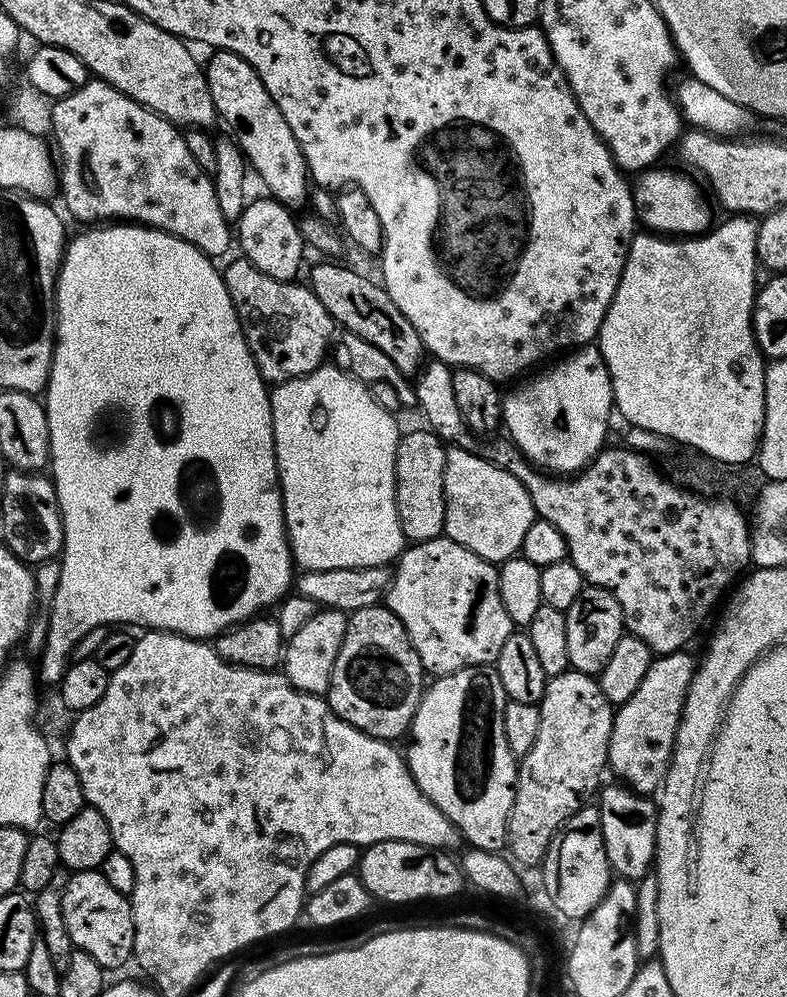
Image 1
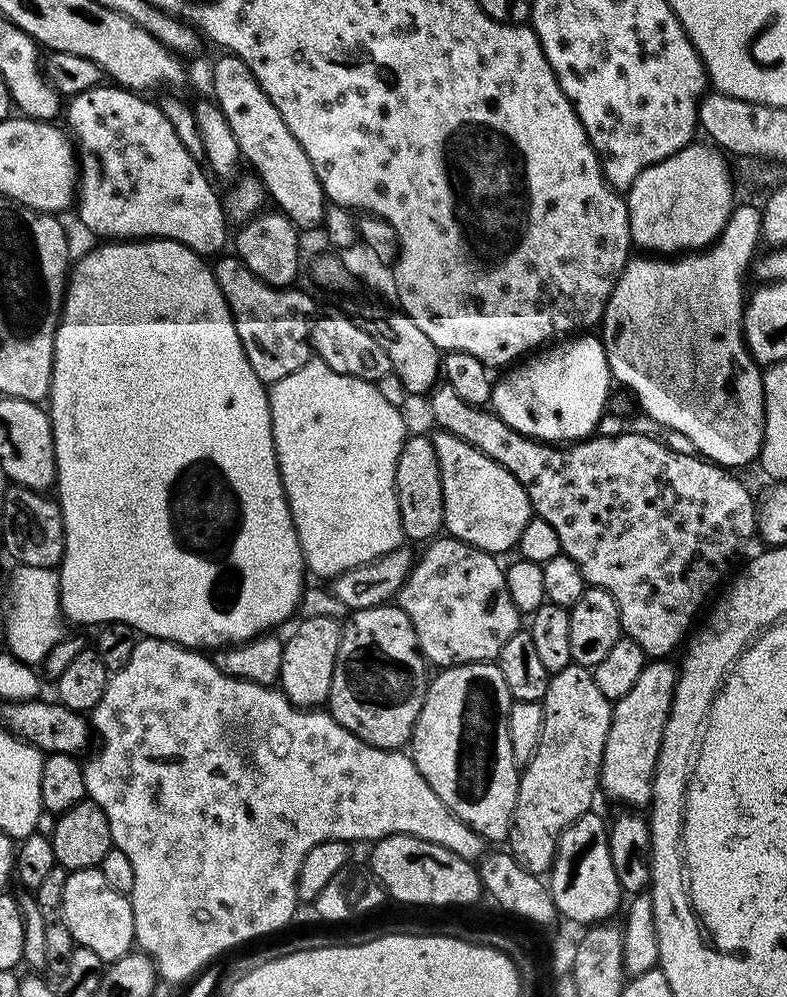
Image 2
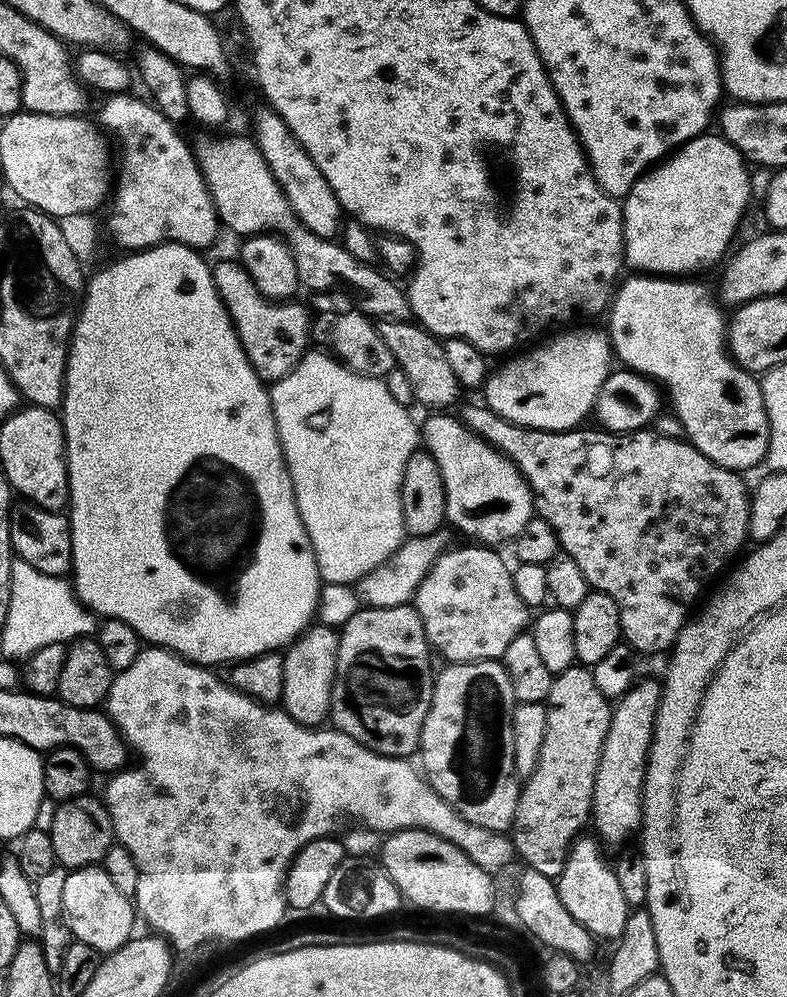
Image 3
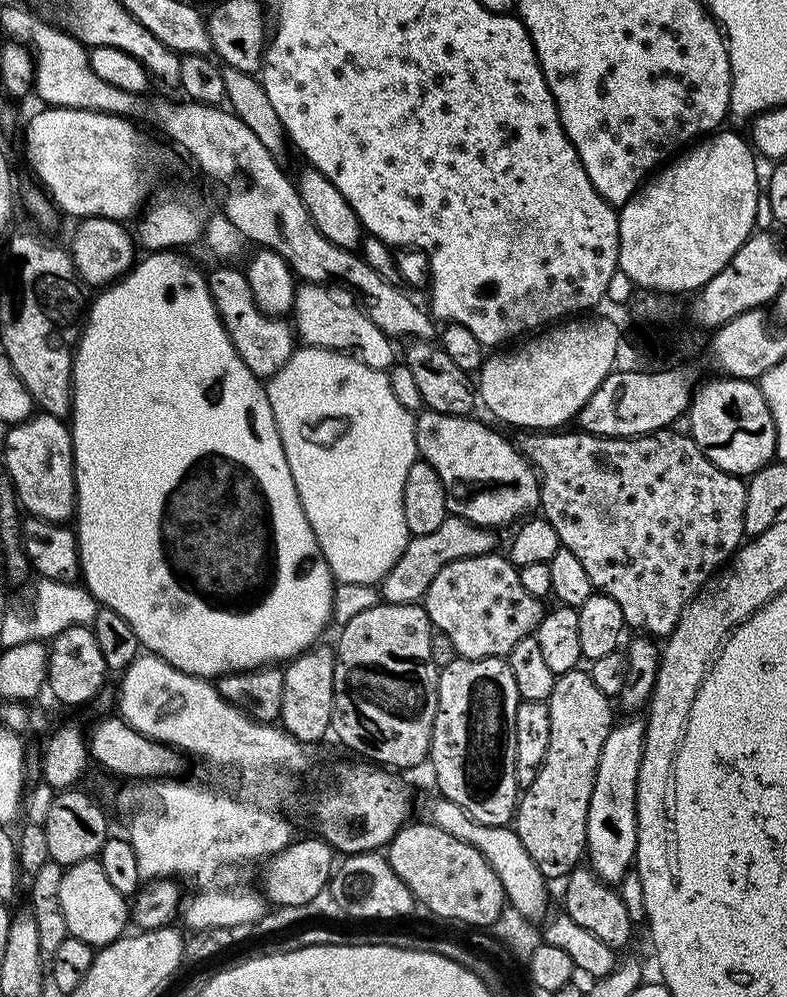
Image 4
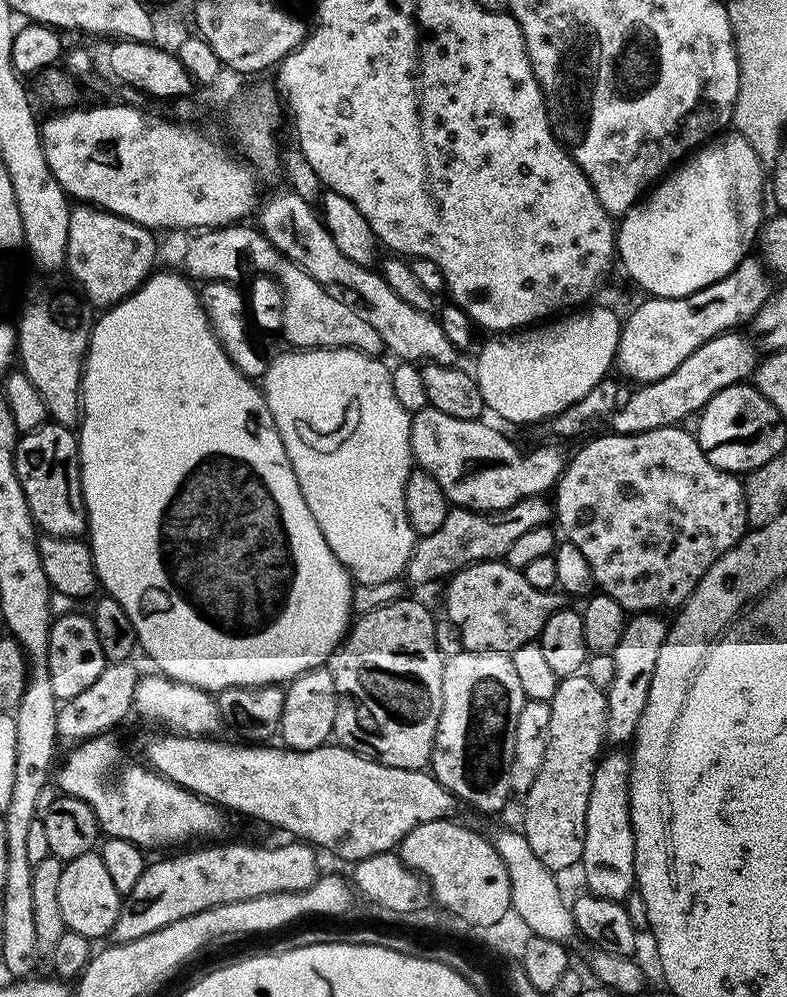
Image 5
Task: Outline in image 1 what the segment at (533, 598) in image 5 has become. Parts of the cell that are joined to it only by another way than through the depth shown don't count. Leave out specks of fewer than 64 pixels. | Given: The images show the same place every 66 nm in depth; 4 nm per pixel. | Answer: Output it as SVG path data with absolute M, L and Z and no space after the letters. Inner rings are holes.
M445 535L405 547L395 561L383 603L400 619L425 673L433 677L457 672L465 666L495 665L498 650L502 650L506 638L510 638L514 630L510 614L506 614L506 606L502 606L497 565L478 558L478 554Z

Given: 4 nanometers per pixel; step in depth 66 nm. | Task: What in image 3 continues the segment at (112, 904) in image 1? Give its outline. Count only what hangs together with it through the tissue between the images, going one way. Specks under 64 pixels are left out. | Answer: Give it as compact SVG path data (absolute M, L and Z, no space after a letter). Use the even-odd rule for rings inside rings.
M102 866L69 871L62 890L62 910L73 937L86 942L86 946L94 946L102 954L117 952L127 940L133 939L132 927L138 924L133 901L115 888Z

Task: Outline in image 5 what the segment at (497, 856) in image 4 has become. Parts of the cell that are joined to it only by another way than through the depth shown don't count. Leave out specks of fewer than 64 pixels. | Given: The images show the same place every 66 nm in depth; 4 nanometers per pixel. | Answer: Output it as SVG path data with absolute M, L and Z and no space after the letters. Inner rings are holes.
M523 831L500 832L491 837L492 845L498 850L502 862L510 874L510 890L512 891L512 910L530 926L533 936L568 942L571 936L577 935L576 923L572 917L572 909L560 893L557 877L542 862L538 862L534 850L530 850L530 842L526 842Z

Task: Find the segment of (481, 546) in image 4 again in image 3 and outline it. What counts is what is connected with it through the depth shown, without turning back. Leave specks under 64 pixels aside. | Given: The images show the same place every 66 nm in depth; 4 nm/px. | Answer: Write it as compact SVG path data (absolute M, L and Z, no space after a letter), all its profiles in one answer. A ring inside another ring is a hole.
M441 530L425 536L405 538L398 550L394 550L394 554L386 558L386 562L382 562L356 581L354 589L359 603L370 608L389 608L409 603L415 597L418 586L422 584L422 578L426 578L434 562L442 553L447 552L453 543L451 535L453 536L451 531Z

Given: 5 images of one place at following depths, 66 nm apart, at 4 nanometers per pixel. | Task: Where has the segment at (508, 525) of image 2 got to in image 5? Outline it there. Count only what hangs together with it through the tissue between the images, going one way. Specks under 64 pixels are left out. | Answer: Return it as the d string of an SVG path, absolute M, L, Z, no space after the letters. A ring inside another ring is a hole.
M430 406L411 413L411 417L410 446L413 461L423 471L429 472L438 486L442 486L452 506L472 508L475 512L501 512L520 500L547 493L547 488L548 491L555 489L570 459L569 453L564 453L560 444L544 444L534 449L529 456L523 456L498 429L484 424L483 419L450 418L450 414L442 414L442 410L434 410Z

